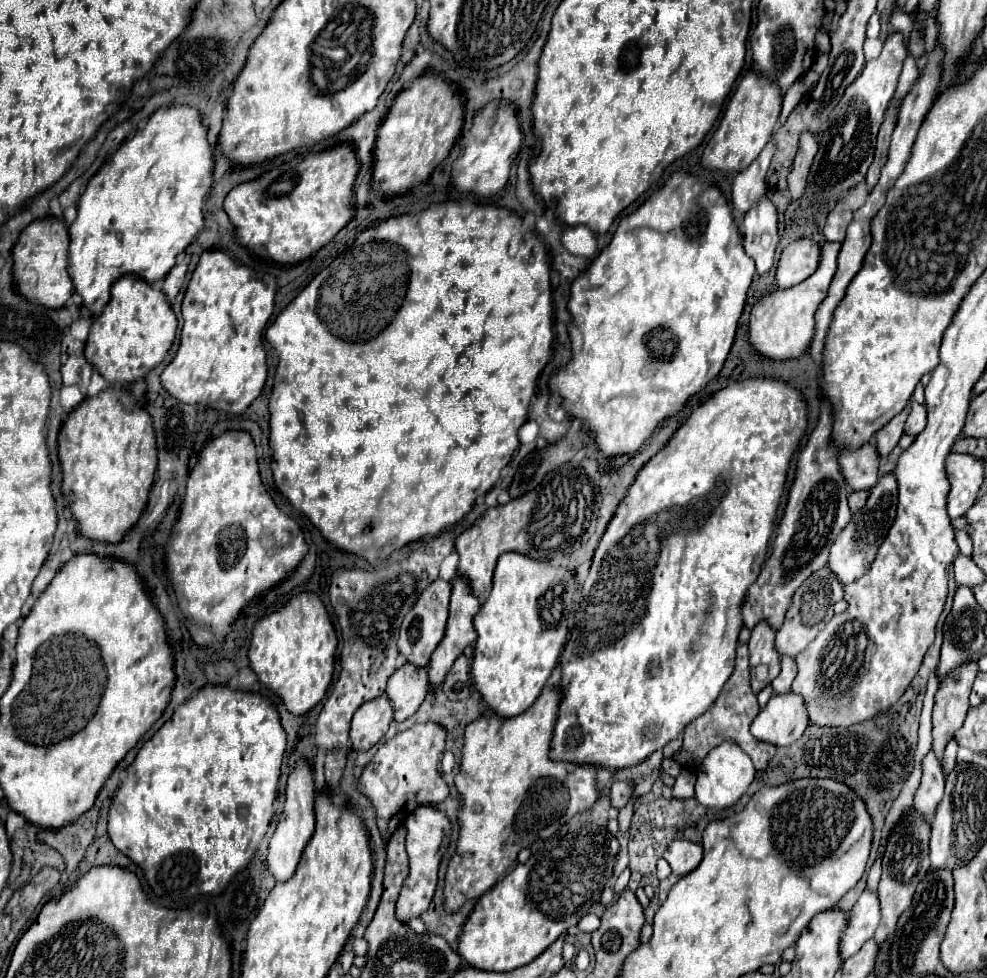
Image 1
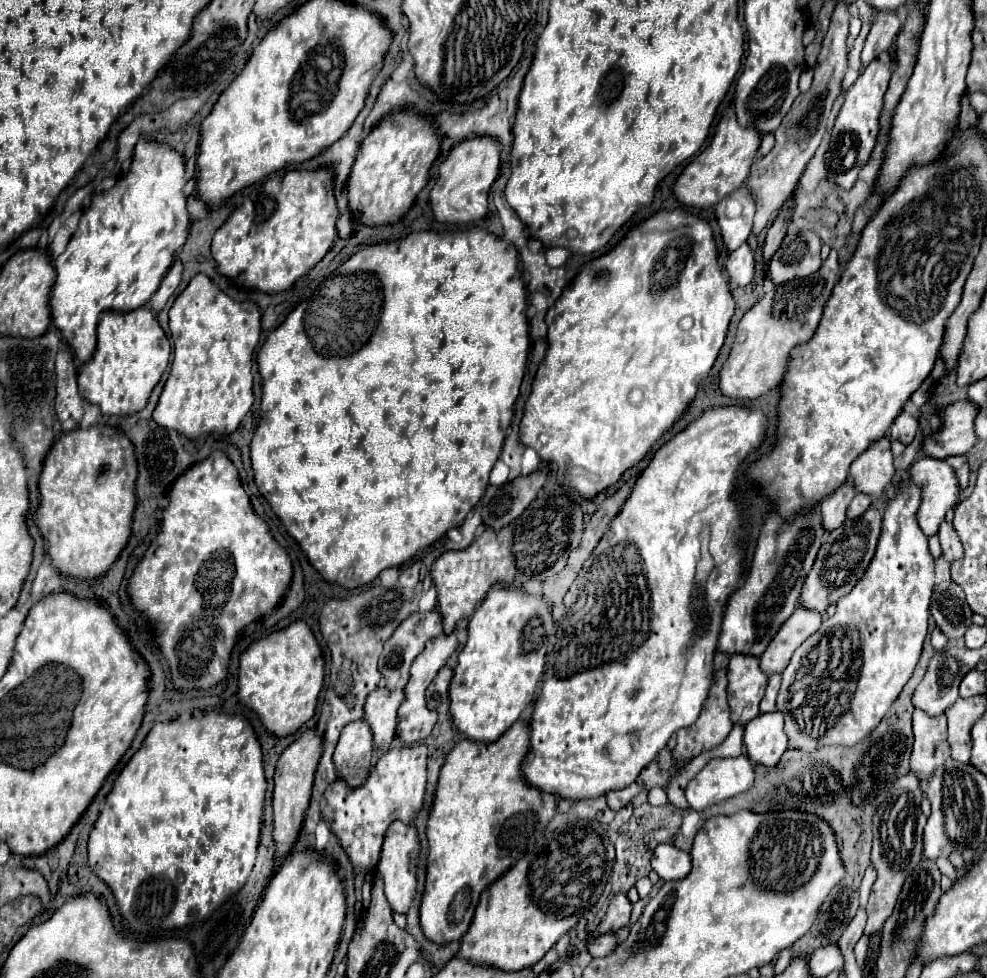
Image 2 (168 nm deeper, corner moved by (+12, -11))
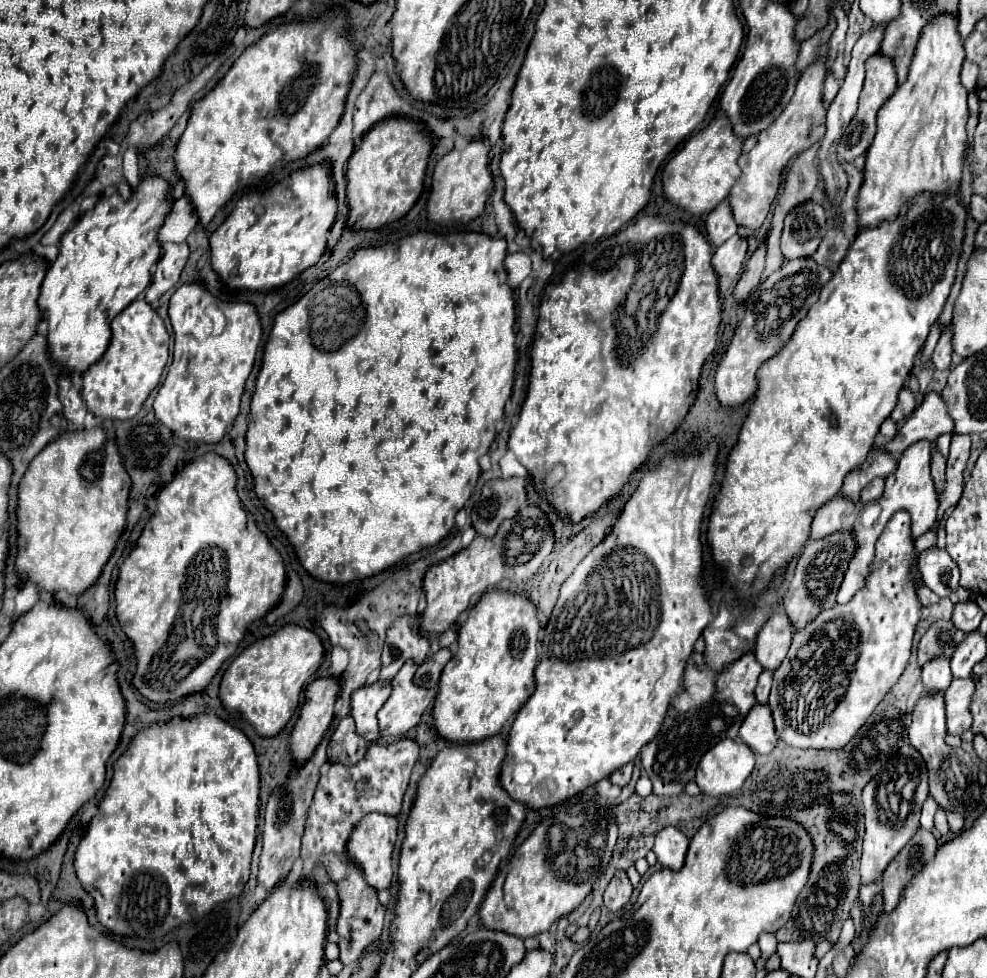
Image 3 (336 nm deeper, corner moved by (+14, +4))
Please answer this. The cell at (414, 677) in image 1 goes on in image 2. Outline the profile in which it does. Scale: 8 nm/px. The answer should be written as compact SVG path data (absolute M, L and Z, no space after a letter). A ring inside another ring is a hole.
M376 688L364 706L364 718L368 720L372 734L374 734L374 746L380 750L388 750L390 742L396 734L398 726L398 708L402 706L406 694L404 690L390 690L390 688Z

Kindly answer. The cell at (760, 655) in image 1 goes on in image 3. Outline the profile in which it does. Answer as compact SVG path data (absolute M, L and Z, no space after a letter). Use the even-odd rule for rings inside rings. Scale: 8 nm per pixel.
M754 653L742 655L738 661L728 665L728 669L718 675L716 679L716 693L710 703L702 705L700 711L688 711L688 713L678 713L674 717L666 717L658 737L654 737L640 753L642 757L642 767L646 775L650 777L656 795L660 797L670 797L670 795L680 795L684 787L694 781L696 765L702 759L702 755L712 749L718 741L722 739L738 739L738 729L746 717L746 713L752 709L754 701L754 687L756 679L762 673L762 667L758 665Z

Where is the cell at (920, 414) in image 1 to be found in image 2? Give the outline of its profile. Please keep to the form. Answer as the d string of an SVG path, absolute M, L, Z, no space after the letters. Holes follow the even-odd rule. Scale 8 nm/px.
M900 412L900 416L890 426L890 438L900 440L902 444L910 444L918 434L918 420L908 412Z

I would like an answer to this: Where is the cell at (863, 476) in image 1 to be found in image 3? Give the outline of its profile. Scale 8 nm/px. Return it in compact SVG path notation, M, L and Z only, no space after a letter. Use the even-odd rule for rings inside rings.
M838 495L834 501L828 501L814 517L812 521L812 535L810 539L824 539L828 535L834 535L838 531L844 531L846 519L848 515L854 511L856 507L852 505L852 501L846 501L842 495Z

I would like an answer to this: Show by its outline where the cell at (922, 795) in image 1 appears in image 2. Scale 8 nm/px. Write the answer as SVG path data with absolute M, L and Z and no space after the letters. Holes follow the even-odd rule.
M914 710L914 750L910 756L910 772L924 782L932 778L946 758L950 758L946 744L946 718L938 716L936 720L928 720L924 712Z

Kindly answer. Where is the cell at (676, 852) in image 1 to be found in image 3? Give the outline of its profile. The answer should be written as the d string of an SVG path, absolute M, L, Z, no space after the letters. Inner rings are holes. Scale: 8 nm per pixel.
M664 827L662 831L658 831L654 841L654 853L662 863L662 867L674 871L682 869L686 851L688 851L688 839L682 831L678 831L676 827Z

